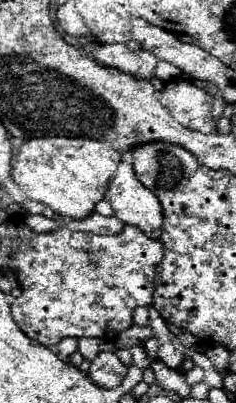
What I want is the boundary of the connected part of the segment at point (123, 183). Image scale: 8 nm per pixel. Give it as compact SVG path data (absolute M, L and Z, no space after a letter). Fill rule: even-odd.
M121 163L109 185L107 199L125 225L139 227L147 237L159 239L163 233L163 205L159 197L143 187L129 163Z

